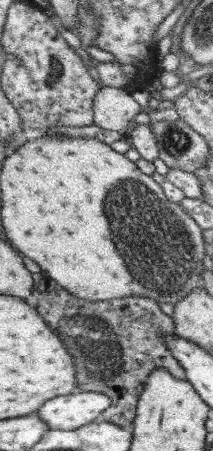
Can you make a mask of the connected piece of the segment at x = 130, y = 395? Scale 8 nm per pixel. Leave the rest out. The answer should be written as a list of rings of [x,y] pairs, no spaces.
[[[42,269],[37,270],[34,303],[41,310],[41,316],[53,326],[53,330],[61,330],[65,334],[65,342],[69,342],[69,350],[77,354],[79,372],[79,392],[101,392],[108,396],[111,405],[95,419],[101,422],[115,423],[117,426],[132,428],[135,420],[136,403],[140,393],[147,384],[151,370],[165,368],[175,379],[186,381],[183,367],[173,358],[171,351],[165,347],[163,336],[174,334],[173,321],[170,316],[159,310],[157,302],[143,296],[127,298],[111,298],[108,301],[77,300],[77,296],[69,294],[67,288],[59,286],[56,280],[46,276]]]

